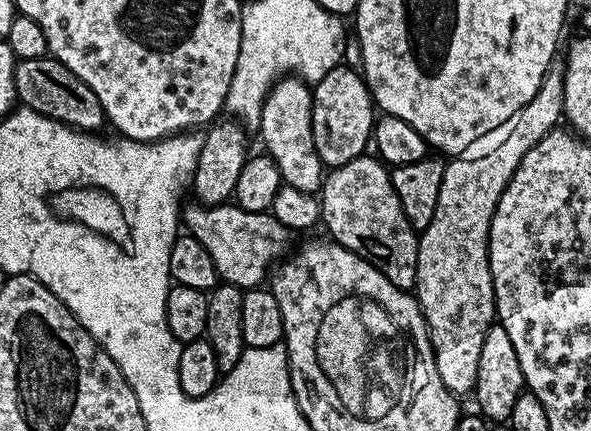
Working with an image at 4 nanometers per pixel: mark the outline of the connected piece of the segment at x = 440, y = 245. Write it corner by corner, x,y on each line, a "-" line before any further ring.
555,63
548,69
531,102
521,107
521,111
509,115
501,127
487,133
481,142
484,149
480,153
455,155
444,164
441,195
437,195
433,223
422,230
419,238
413,293
427,320
437,375
441,375
441,383
453,395
470,394
474,390
481,347
488,327
497,317
487,254
495,208
521,159
525,159
527,152
560,124
563,95
563,65

